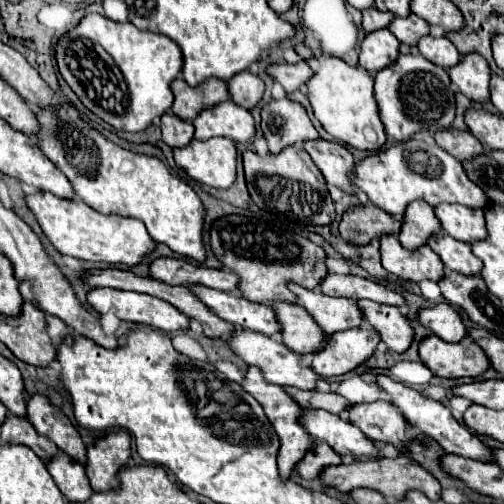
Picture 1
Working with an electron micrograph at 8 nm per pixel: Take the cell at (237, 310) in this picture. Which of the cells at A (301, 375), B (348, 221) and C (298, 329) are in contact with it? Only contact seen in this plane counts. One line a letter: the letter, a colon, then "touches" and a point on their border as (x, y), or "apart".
A: touches (256, 331)
B: apart
C: touches (275, 318)

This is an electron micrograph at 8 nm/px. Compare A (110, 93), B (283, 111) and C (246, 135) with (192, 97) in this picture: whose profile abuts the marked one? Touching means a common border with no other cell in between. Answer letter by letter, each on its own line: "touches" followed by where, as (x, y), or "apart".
A: touches (173, 92)
B: apart
C: touches (208, 108)

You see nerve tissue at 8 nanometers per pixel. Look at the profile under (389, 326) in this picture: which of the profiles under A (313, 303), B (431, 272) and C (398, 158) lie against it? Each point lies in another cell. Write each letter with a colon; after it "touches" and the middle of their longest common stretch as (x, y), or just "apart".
A: touches (359, 310)
B: apart
C: apart

